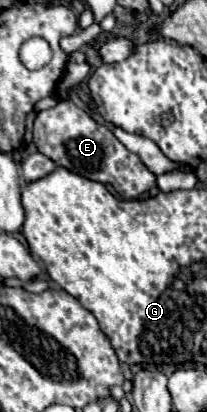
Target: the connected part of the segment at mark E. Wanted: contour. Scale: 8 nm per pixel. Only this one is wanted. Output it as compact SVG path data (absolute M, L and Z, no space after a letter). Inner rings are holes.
M61 100L55 108L39 112L33 128L33 144L41 154L49 156L57 166L63 166L83 178L109 184L123 198L137 198L157 184L157 176L141 162L137 154L129 152L107 126L97 124L71 100Z

